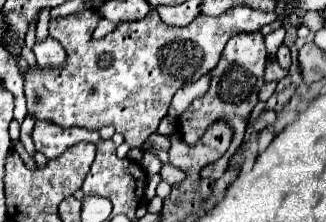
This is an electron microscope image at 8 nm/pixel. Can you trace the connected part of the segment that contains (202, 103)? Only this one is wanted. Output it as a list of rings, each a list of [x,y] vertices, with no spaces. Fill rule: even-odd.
[[[242,32],[242,34],[236,34],[228,40],[224,52],[222,52],[222,58],[220,62],[208,72],[210,76],[210,88],[204,96],[196,98],[186,110],[184,114],[178,118],[180,122],[180,134],[182,138],[192,144],[192,142],[198,142],[198,138],[204,134],[204,130],[216,122],[218,118],[224,118],[232,128],[234,128],[234,140],[228,148],[228,152],[214,164],[208,164],[202,168],[202,176],[204,178],[220,178],[228,166],[228,160],[230,156],[238,150],[238,146],[242,144],[242,138],[244,138],[244,132],[246,132],[246,126],[248,126],[248,118],[250,118],[250,112],[252,108],[256,106],[258,102],[258,92],[264,84],[264,64],[266,64],[266,46],[264,46],[264,36],[260,32]]]

